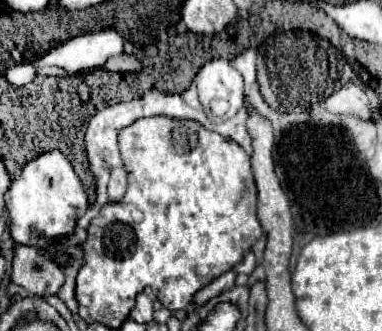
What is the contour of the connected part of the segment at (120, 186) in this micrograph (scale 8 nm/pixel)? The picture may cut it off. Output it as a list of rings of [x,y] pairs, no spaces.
[[[123,167],[113,169],[111,179],[109,179],[109,199],[113,203],[117,203],[117,201],[121,201],[125,191],[127,191],[127,173],[125,173],[125,169]]]

